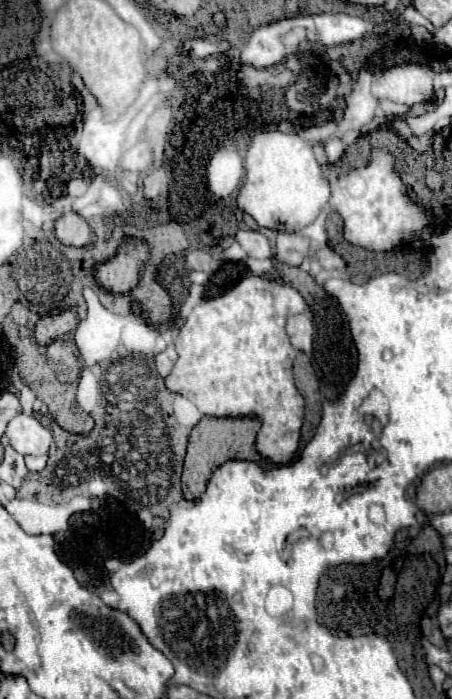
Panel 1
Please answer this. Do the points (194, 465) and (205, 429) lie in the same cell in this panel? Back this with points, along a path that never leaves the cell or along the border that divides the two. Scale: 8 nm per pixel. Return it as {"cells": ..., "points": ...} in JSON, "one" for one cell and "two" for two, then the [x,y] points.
{"cells":"one","points":[[203,447]]}

